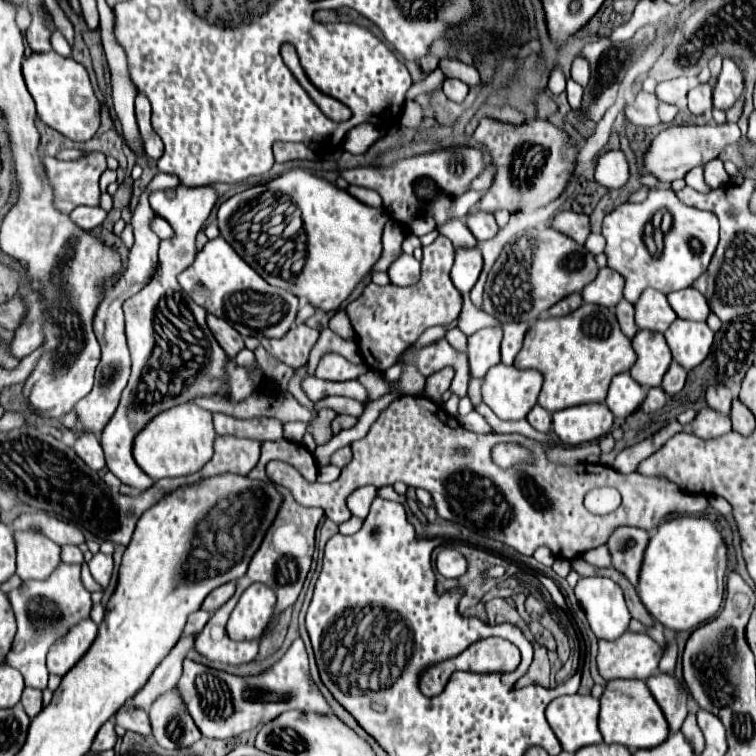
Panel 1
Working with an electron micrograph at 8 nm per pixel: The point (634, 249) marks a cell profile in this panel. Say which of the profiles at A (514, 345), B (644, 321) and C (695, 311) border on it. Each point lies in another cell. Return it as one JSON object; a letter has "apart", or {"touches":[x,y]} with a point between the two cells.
{"A":"apart","B":{"touches":[653,289]},"C":{"touches":[678,289]}}

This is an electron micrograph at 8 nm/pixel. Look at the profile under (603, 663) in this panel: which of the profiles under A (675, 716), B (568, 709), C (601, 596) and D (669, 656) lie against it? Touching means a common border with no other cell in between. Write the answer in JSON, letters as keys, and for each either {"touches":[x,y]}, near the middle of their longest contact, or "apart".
{"A":{"touches":[652,675]},"B":"apart","C":{"touches":[613,639]},"D":{"touches":[659,660]}}

